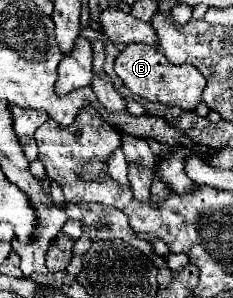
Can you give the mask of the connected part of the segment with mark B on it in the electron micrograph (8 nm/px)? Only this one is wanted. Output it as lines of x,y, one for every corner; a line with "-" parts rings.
129,44
115,60
115,72
123,80
123,84
141,98
147,98
151,102
161,102
167,106
179,106
183,110
195,110
201,102
201,92
205,88
205,76
193,66
183,64
175,66
167,62
163,52
159,48
149,48
147,44

